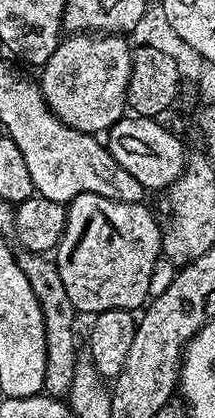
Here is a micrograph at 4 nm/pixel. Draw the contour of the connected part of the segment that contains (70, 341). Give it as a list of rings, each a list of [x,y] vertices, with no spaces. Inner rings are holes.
[[[20,251],[18,253],[21,270],[33,286],[37,306],[41,306],[41,318],[45,318],[45,382],[43,392],[56,398],[66,398],[73,386],[73,370],[77,370],[80,349],[75,349],[75,319],[77,313],[73,302],[69,302],[69,293],[61,283],[61,274],[46,255]]]

